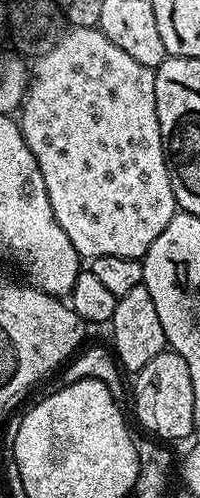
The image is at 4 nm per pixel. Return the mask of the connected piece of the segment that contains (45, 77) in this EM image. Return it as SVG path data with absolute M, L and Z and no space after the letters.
M78 26L68 32L32 71L19 125L43 172L51 212L67 232L67 240L75 244L75 252L85 260L109 256L141 260L179 213L155 112L155 70L127 56L99 28Z

